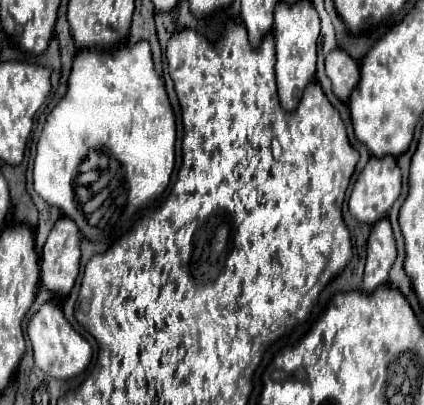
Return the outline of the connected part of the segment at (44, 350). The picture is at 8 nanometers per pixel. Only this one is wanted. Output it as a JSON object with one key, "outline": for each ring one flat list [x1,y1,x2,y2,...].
{"outline":[[54,301,44,303,42,309,32,317,28,325,28,337,34,347,34,365,54,379,72,379,90,365,92,359,90,343,74,331,74,327,66,321,62,313,62,307,56,305]]}

